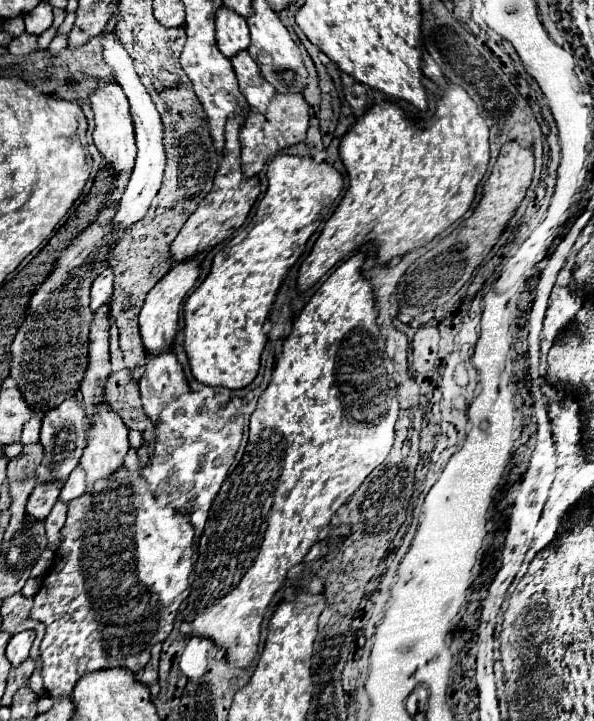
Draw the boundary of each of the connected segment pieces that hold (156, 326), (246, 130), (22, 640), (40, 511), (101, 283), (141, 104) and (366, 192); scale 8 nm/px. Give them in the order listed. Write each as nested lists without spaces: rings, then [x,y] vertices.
[[[198,258],[186,260],[176,264],[146,296],[146,302],[140,312],[140,336],[142,336],[142,346],[148,354],[160,354],[160,352],[170,352],[174,346],[174,338],[178,334],[178,314],[180,314],[180,304],[194,286],[196,278],[200,274]]]
[[[276,94],[270,102],[270,108],[264,116],[256,114],[254,110],[248,114],[240,128],[240,146],[242,146],[242,172],[248,174],[248,178],[260,174],[264,164],[270,156],[276,152],[294,146],[306,138],[308,130],[308,104],[302,98],[302,94]]]
[[[24,630],[24,632],[14,634],[10,638],[8,648],[6,648],[6,656],[12,662],[12,666],[20,666],[30,656],[32,642],[34,642],[34,632],[32,630]]]
[[[40,484],[32,490],[28,504],[26,504],[26,516],[32,520],[46,520],[52,506],[58,500],[62,484]]]
[[[106,268],[92,284],[92,302],[90,302],[90,308],[92,310],[98,310],[102,304],[110,302],[112,298],[112,292],[114,292],[114,274],[110,268]]]
[[[112,32],[104,34],[104,60],[114,70],[116,80],[120,82],[120,86],[122,86],[128,102],[130,102],[130,110],[132,110],[132,118],[134,118],[134,126],[136,126],[136,144],[138,144],[136,166],[134,166],[132,178],[130,178],[130,184],[128,184],[128,188],[124,192],[122,206],[120,206],[120,210],[116,214],[116,230],[114,230],[114,242],[116,242],[128,232],[128,228],[132,224],[136,224],[148,212],[150,202],[154,200],[156,192],[162,186],[162,172],[164,172],[164,162],[166,160],[164,160],[164,150],[162,150],[162,120],[160,120],[160,114],[154,108],[154,102],[152,102],[150,94],[146,92],[144,84],[140,82],[128,52],[114,40]]]
[[[448,82],[436,104],[432,126],[420,130],[410,118],[406,118],[400,106],[390,102],[374,104],[342,138],[340,158],[348,170],[350,186],[334,216],[326,222],[312,252],[302,262],[298,272],[298,290],[312,288],[326,272],[330,272],[336,264],[346,260],[366,242],[374,242],[378,246],[380,258],[376,258],[376,264],[386,266],[392,258],[404,256],[416,248],[426,246],[452,222],[460,220],[470,210],[470,204],[476,196],[476,188],[488,168],[488,126],[478,114],[478,108],[472,102],[472,98],[460,86]]]

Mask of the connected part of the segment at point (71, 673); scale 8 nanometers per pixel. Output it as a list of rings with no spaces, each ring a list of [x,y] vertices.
[[[124,466],[120,472],[112,472],[108,480],[96,480],[92,492],[68,504],[68,518],[60,532],[54,564],[48,576],[42,576],[42,586],[30,610],[30,618],[46,626],[40,660],[44,688],[52,698],[70,698],[76,680],[88,672],[128,668],[136,674],[148,664],[152,646],[164,642],[172,632],[180,608],[178,596],[190,584],[192,540],[194,528],[188,514],[160,506],[148,482]]]

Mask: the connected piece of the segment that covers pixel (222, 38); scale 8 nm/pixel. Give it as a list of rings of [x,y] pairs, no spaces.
[[[222,6],[216,14],[216,42],[226,58],[232,58],[250,44],[250,34],[246,20],[236,12]]]

